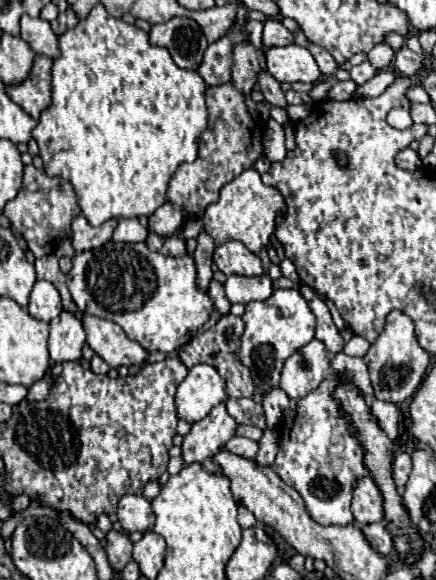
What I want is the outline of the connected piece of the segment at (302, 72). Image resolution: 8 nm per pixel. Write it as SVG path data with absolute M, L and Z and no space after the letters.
M296 44L270 48L266 52L266 66L268 66L268 72L278 82L316 84L320 80L320 70L314 56L306 48Z

